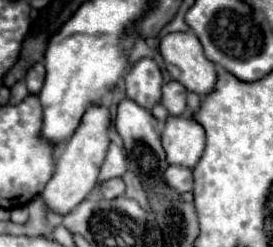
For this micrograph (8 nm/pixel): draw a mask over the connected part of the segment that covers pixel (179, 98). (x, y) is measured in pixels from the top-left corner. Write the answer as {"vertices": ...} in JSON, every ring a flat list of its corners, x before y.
{"vertices":[[171,80,169,84,163,86,163,96,161,96,161,104,167,108,169,116,181,116,187,110,185,104,185,86,179,84,177,80]]}

